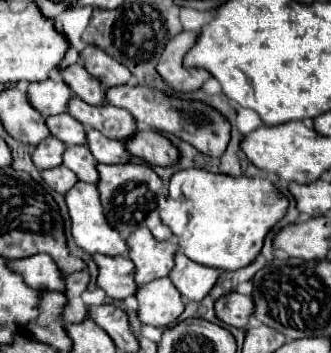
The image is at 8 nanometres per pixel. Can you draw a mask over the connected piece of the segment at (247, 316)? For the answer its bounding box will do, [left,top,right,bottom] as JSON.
[215,293,255,329]

